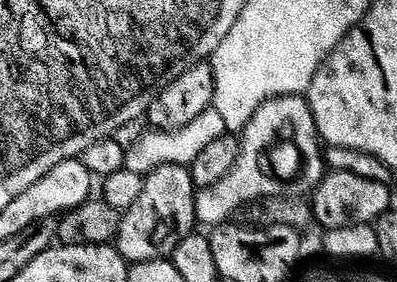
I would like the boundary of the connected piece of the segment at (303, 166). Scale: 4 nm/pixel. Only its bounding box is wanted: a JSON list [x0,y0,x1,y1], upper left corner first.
[195,96,326,228]

